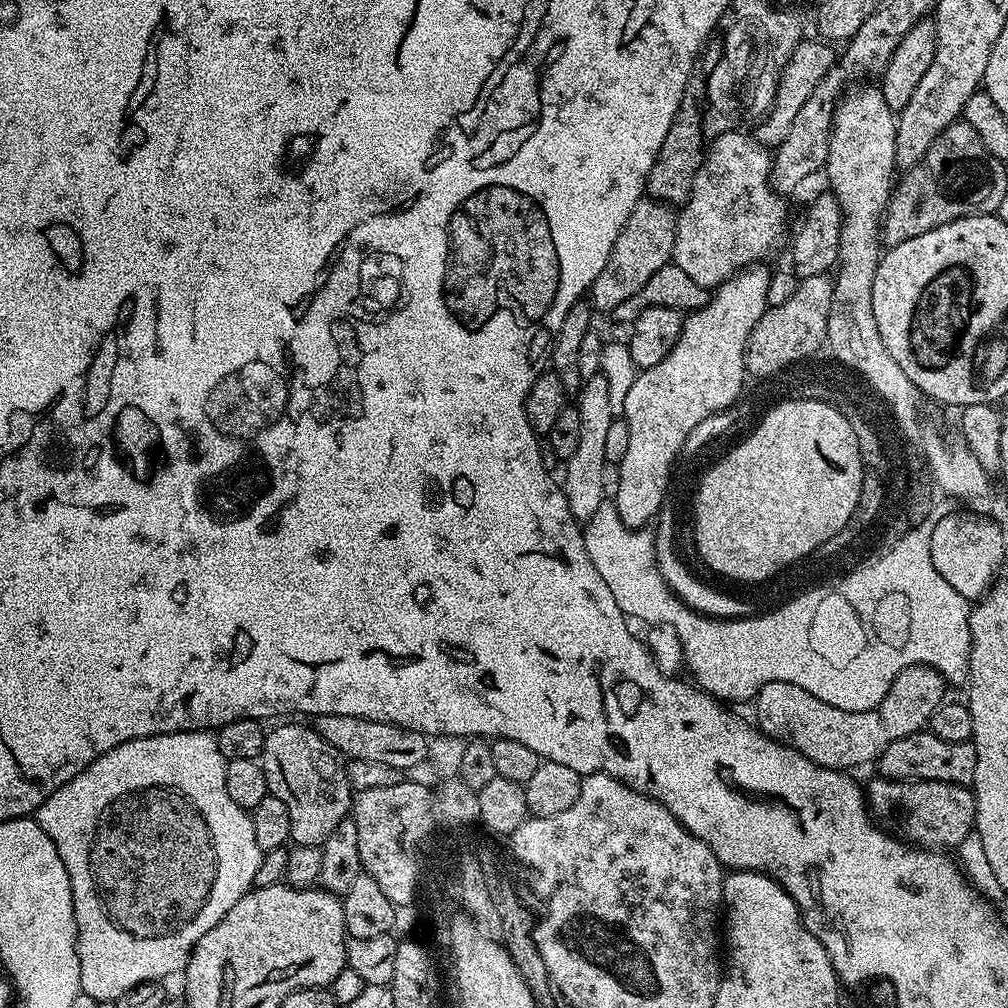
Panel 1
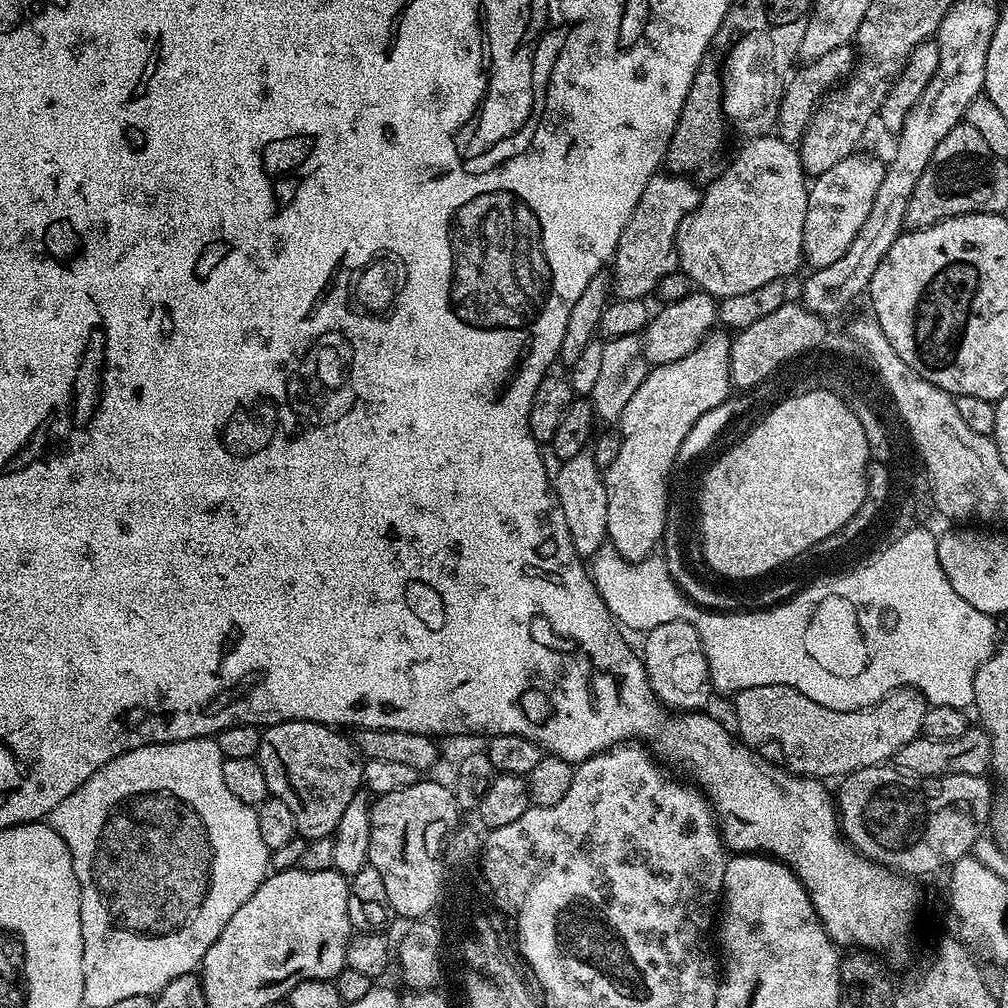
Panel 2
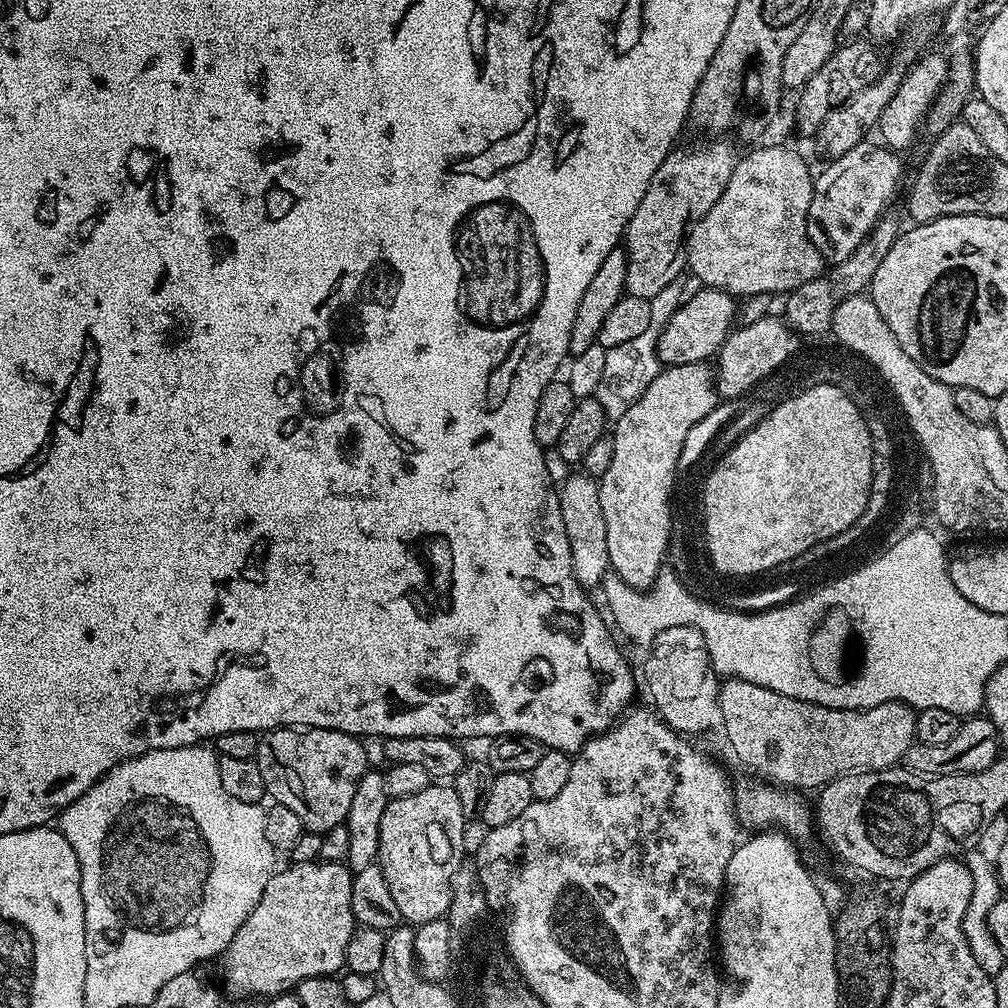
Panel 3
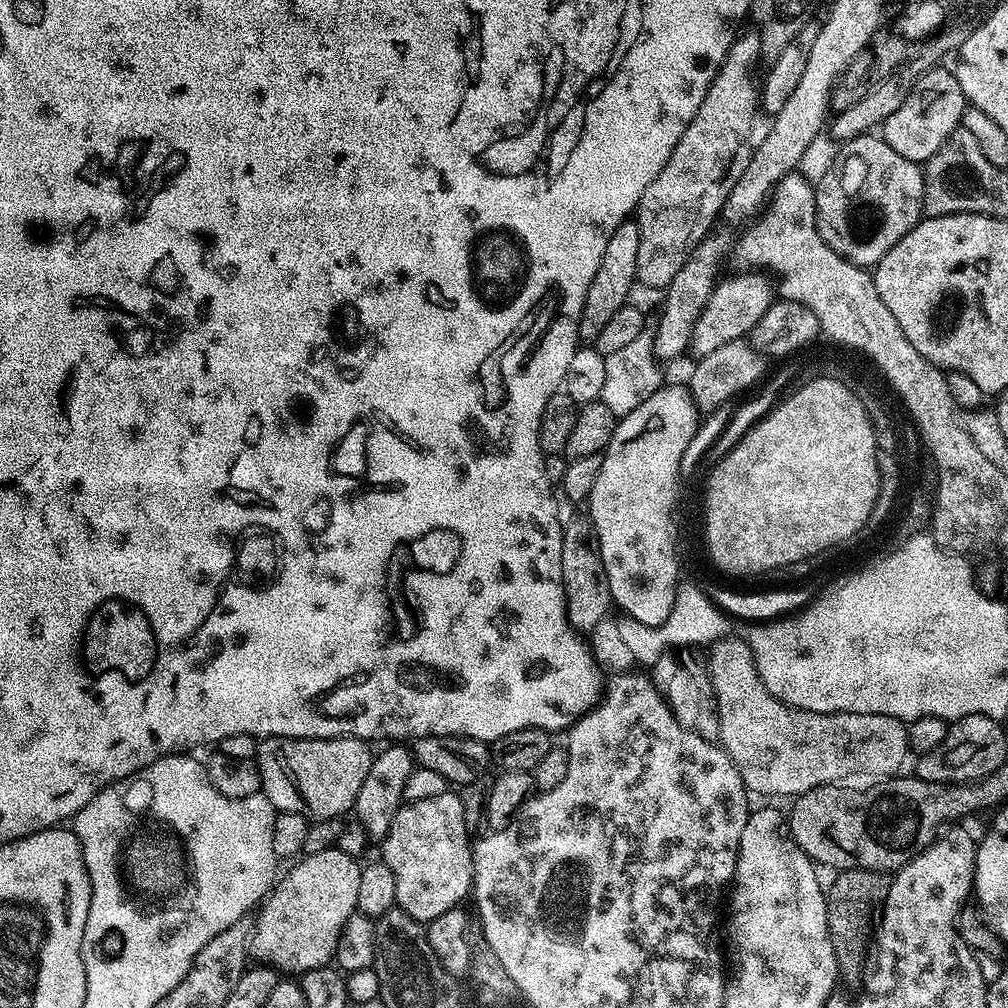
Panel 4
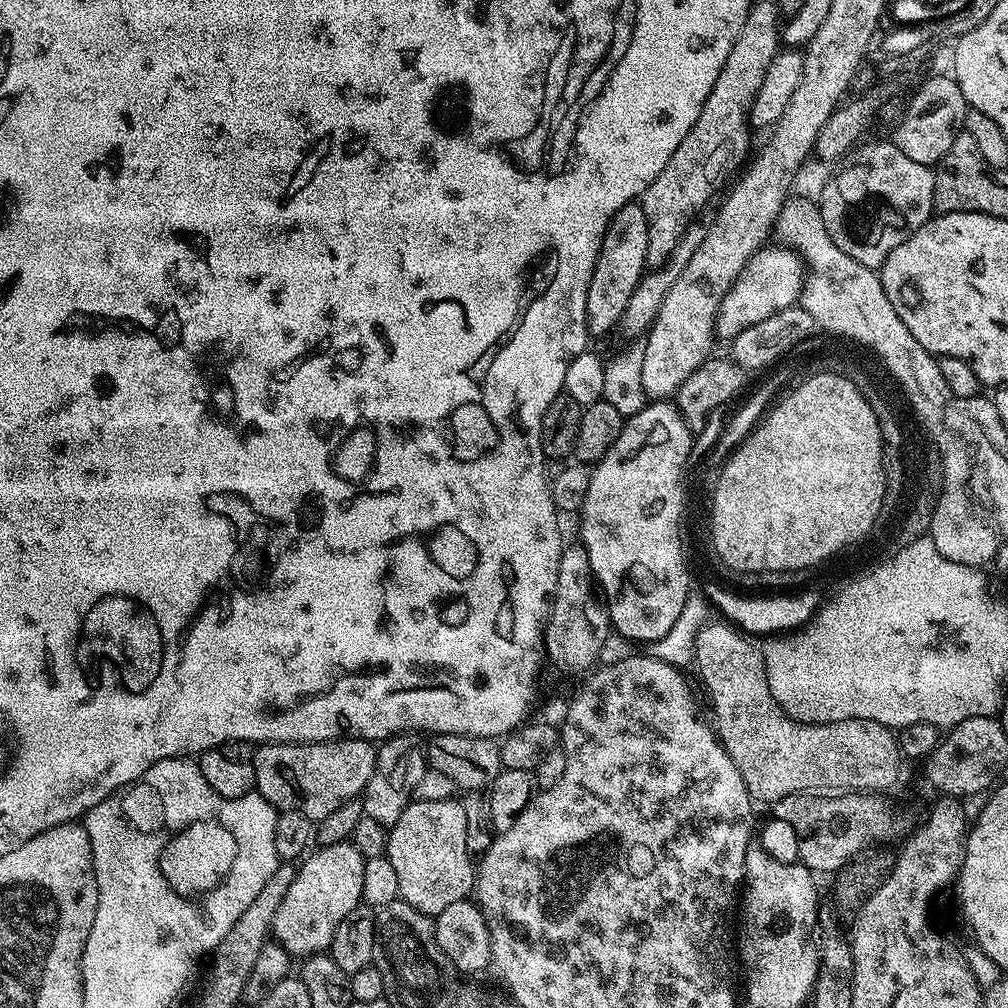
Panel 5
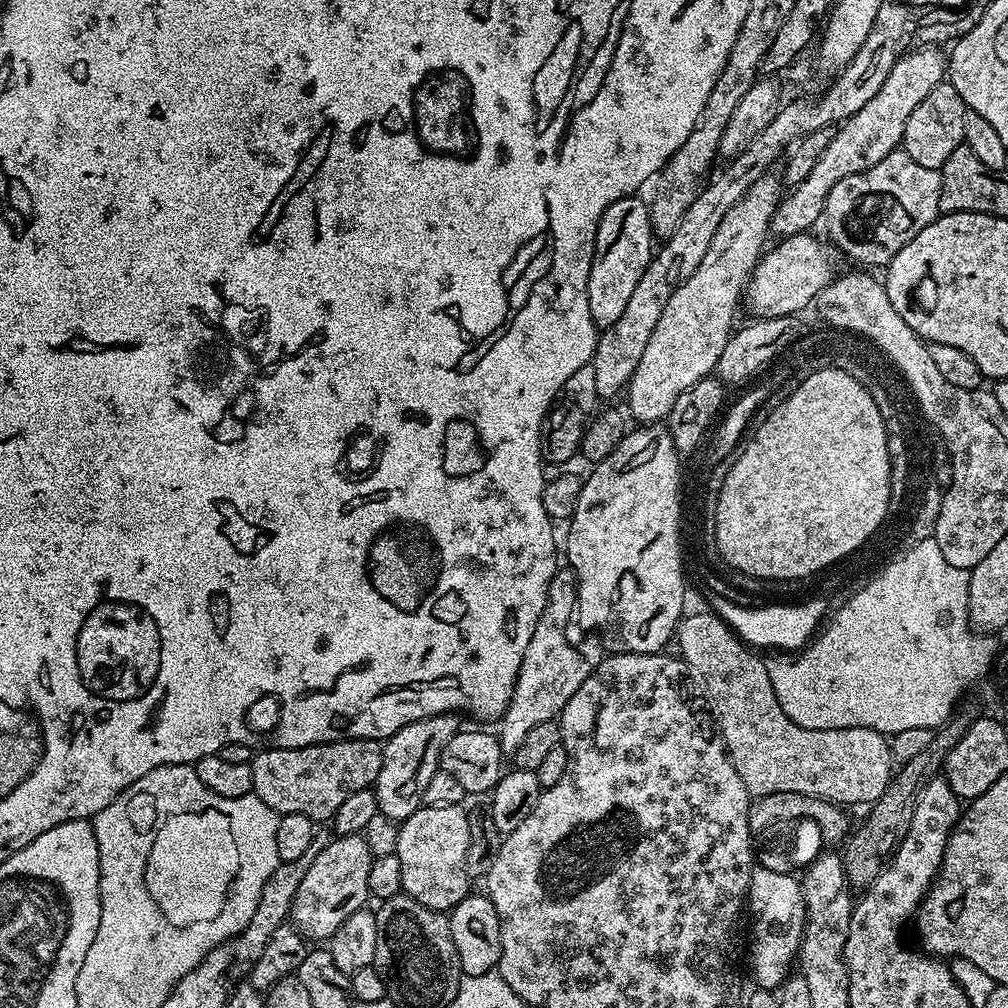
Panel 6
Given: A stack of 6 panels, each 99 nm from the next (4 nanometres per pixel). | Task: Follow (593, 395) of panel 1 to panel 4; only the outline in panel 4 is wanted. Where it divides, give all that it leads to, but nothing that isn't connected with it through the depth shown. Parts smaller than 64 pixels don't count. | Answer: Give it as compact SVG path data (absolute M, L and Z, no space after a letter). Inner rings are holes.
M580 514L577 520L564 524L564 549L562 550L562 578L564 601L568 604L568 620L581 633L588 634L604 620L608 608L613 607L610 586L606 578L600 550L596 547L596 538L592 531L592 521L587 515Z

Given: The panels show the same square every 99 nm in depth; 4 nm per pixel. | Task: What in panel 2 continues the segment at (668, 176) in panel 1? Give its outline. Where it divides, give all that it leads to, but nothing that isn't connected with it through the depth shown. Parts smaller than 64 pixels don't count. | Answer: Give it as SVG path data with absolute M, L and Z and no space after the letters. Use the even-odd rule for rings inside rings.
M706 58L698 66L698 70L694 74L694 82L690 82L690 90L686 93L686 102L682 102L682 114L678 114L678 126L670 138L670 146L664 155L664 164L666 168L669 168L667 171L676 178L693 178L692 176L697 176L698 179L704 180L703 182L715 180L720 175L722 165L725 163L724 128L726 132L722 72L718 64L716 68L712 58Z

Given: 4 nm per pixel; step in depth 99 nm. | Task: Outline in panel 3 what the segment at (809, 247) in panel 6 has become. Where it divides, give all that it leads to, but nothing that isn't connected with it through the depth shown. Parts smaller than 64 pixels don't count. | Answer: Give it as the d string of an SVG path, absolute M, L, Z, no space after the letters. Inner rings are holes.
M700 286L697 289L693 296L691 293L685 299L680 308L674 310L673 316L666 322L661 337L657 340L657 358L661 365L702 364L711 361L737 323L737 301L731 294L720 288Z

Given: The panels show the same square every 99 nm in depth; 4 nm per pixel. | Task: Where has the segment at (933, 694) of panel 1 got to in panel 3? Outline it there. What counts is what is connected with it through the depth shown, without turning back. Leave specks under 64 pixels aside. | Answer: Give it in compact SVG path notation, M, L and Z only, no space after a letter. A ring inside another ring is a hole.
M728 678L719 685L719 723L724 723L728 744L748 768L769 776L769 781L792 790L819 789L857 770L875 770L899 765L916 740L916 712L902 700L882 702L873 708L827 708L799 700L766 686Z

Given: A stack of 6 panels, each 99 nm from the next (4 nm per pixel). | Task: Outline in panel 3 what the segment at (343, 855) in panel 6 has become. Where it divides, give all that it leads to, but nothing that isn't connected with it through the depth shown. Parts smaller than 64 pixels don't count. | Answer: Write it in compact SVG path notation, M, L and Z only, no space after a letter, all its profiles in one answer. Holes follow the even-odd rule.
M289 863L287 867L273 871L258 906L222 954L222 988L232 998L283 996L306 978L331 976L344 968L346 942L350 942L354 927L350 902L353 873L343 863Z

